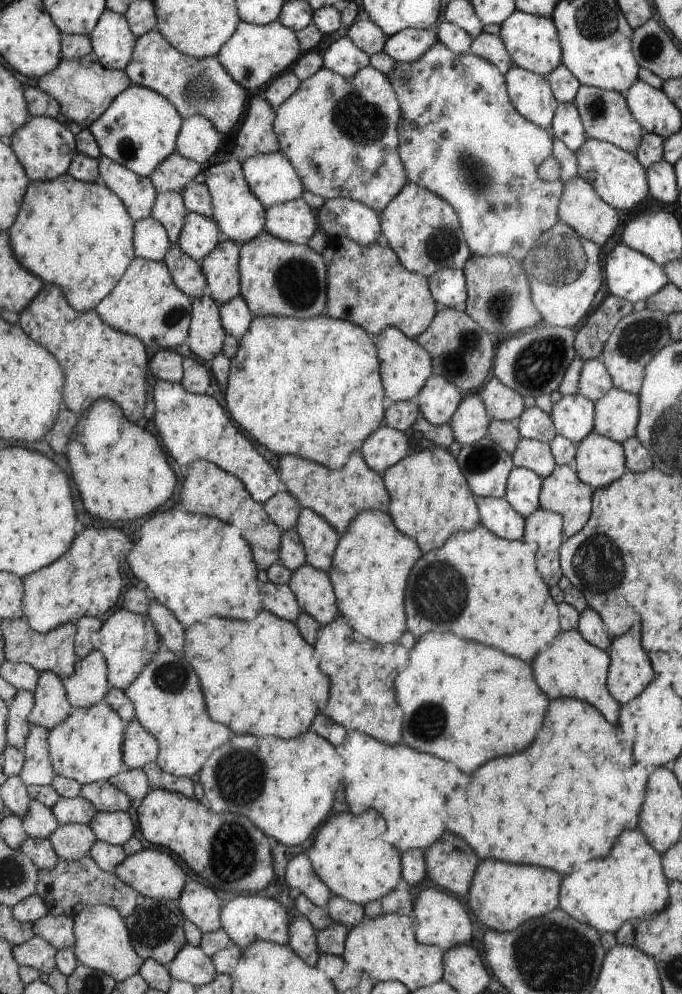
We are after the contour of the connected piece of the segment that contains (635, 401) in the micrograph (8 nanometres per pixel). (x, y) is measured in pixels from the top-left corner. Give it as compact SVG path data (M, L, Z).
M613 387L596 402L594 431L623 443L636 436L639 418L639 396Z

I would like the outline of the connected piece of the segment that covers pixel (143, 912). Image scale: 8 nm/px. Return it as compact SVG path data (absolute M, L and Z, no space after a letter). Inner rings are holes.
M140 896L136 910L129 917L124 917L132 948L144 961L152 959L166 966L174 960L178 951L186 944L186 938L182 932L184 918L180 918L176 906L172 908L170 906L172 901L150 900L148 897Z

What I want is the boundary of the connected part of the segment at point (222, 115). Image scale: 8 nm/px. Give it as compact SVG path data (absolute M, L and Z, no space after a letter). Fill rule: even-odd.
M154 30L138 38L133 50L133 60L124 71L129 75L132 84L165 95L177 107L182 118L190 115L205 116L224 134L232 130L236 122L238 128L241 128L246 113L248 91L232 78L217 56L197 59L182 54L170 44L161 31Z

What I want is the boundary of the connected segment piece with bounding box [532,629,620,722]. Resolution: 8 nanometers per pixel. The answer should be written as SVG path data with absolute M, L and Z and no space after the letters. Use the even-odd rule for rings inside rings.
M578 629L558 634L548 648L541 650L532 660L534 674L538 674L538 686L550 694L550 698L576 698L598 706L610 722L618 722L620 704L614 700L607 686L611 656L605 650L591 644Z

